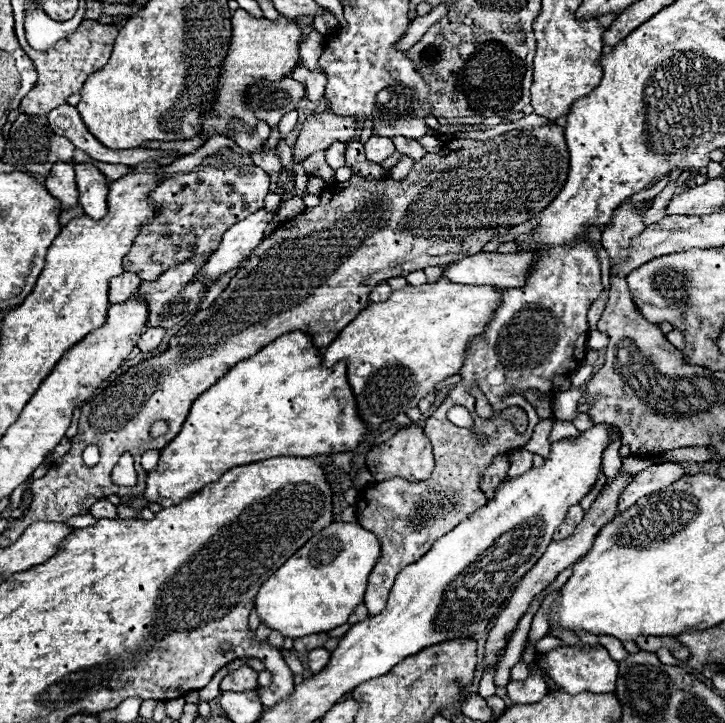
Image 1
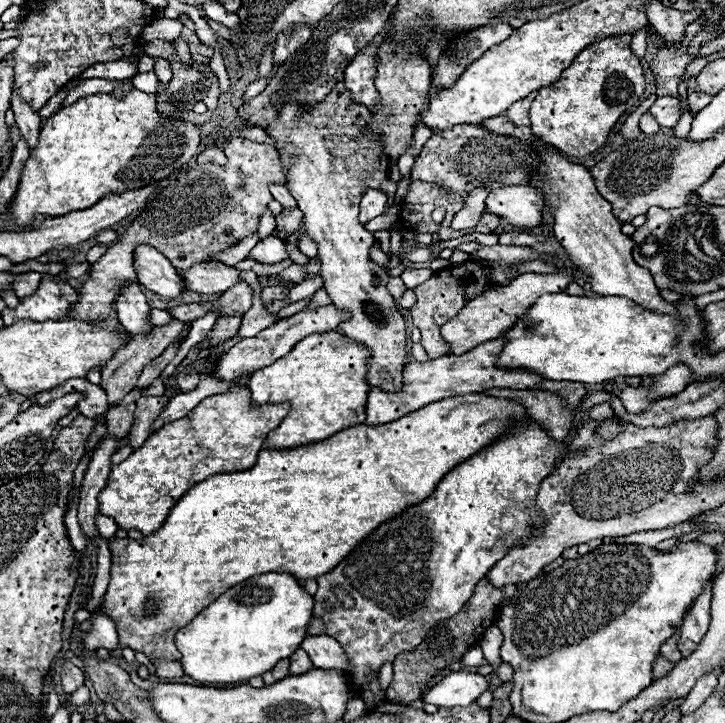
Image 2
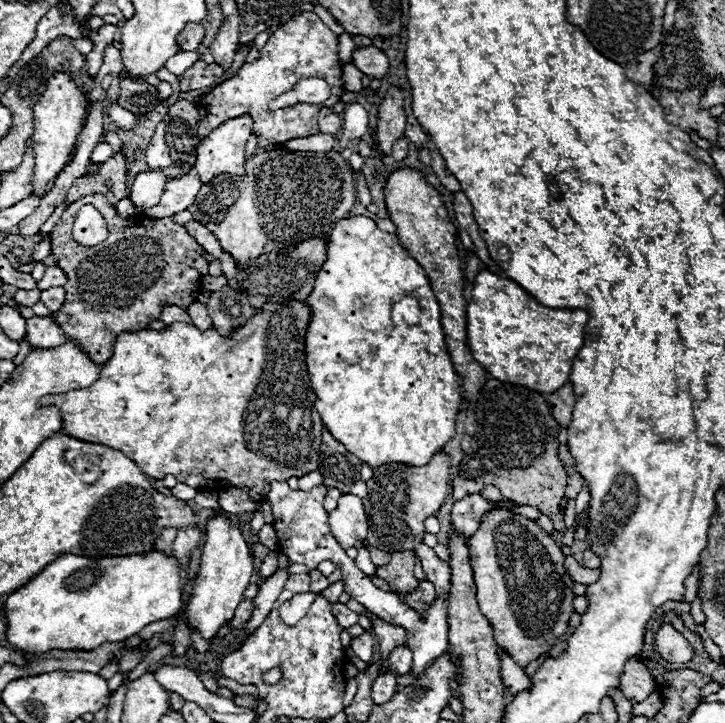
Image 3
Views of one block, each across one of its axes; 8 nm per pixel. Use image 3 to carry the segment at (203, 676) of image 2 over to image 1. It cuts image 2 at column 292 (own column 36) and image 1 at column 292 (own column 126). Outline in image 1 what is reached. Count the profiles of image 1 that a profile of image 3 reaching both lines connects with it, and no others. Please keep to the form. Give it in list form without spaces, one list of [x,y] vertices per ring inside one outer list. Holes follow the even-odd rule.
[[[332,522],[322,532],[316,532],[290,560],[278,568],[276,574],[268,578],[268,582],[260,588],[256,596],[256,610],[262,622],[266,622],[272,630],[282,632],[286,638],[302,638],[308,634],[330,632],[342,624],[346,624],[348,616],[362,604],[370,570],[376,566],[380,558],[380,542],[372,532],[360,528],[358,522]]]

